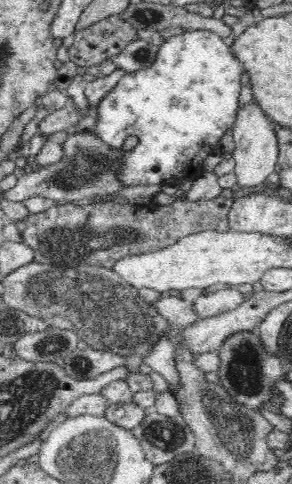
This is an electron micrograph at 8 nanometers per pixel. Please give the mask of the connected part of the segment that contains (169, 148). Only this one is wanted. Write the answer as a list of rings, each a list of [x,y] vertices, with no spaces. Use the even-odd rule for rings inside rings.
[[[186,31],[180,36],[172,36],[162,43],[157,50],[156,58],[150,67],[133,72],[125,73],[125,75],[118,81],[118,84],[99,102],[97,106],[98,112],[96,112],[96,126],[93,133],[99,138],[104,144],[110,147],[110,150],[114,148],[121,150],[121,165],[118,170],[118,179],[123,186],[143,186],[148,187],[150,185],[155,186],[170,186],[170,184],[180,185],[181,182],[187,179],[196,179],[200,177],[203,172],[202,162],[206,160],[208,154],[212,154],[215,149],[220,147],[220,138],[224,134],[228,134],[236,122],[236,116],[239,113],[238,110],[238,98],[240,98],[240,90],[242,90],[242,78],[244,69],[240,64],[240,61],[234,57],[232,50],[222,41],[222,38],[218,34],[209,31]]]

